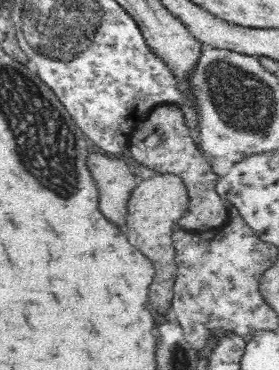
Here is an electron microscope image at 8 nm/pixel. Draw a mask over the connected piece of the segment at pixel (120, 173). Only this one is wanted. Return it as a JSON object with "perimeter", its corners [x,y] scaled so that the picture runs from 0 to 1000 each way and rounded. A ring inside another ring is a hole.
{"perimeter":[[[323,414],[315,438],[323,438],[323,465],[330,465],[337,486],[344,486],[344,503],[358,514],[358,546],[351,546],[358,573],[401,605],[455,611],[455,538],[495,481],[466,465],[459,446],[444,435],[380,422],[376,414]]]}

